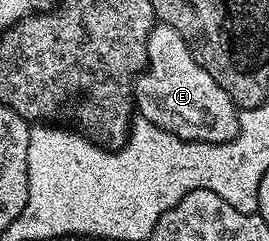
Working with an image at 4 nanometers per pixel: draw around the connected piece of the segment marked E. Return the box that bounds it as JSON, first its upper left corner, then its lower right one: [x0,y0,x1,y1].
[133,24,240,142]

